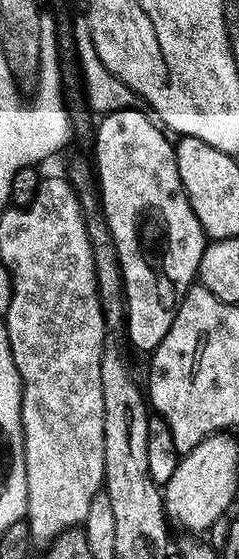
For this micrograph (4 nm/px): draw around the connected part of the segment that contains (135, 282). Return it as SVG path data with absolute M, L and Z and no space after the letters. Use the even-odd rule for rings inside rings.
M127 108L117 112L109 112L99 117L94 128L94 149L96 148L96 160L94 159L94 172L98 177L98 195L104 221L108 223L108 229L112 235L114 246L118 250L118 262L124 275L124 306L126 309L126 333L128 340L140 352L151 354L156 347L166 338L170 326L174 322L177 310L184 300L184 295L193 287L197 279L206 237L190 202L186 198L186 190L182 186L182 178L178 178L178 162L176 161L176 150L173 141L166 135L165 129L151 115L146 116L140 108Z

